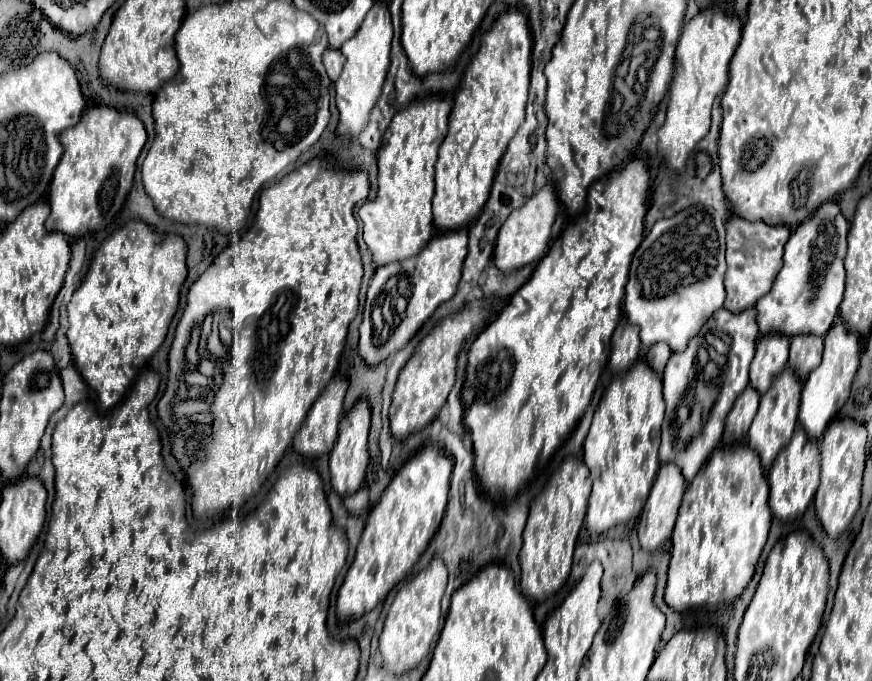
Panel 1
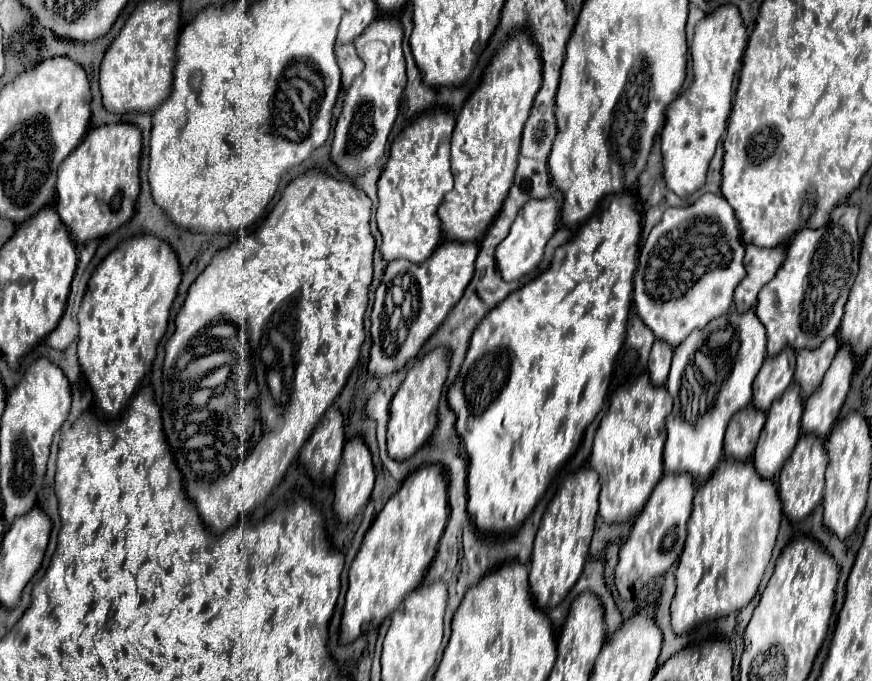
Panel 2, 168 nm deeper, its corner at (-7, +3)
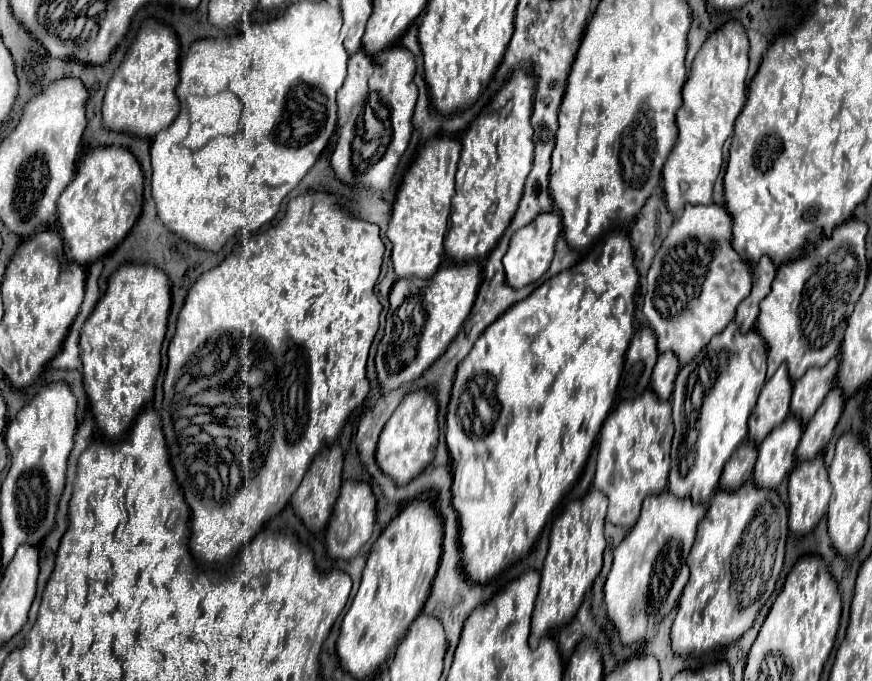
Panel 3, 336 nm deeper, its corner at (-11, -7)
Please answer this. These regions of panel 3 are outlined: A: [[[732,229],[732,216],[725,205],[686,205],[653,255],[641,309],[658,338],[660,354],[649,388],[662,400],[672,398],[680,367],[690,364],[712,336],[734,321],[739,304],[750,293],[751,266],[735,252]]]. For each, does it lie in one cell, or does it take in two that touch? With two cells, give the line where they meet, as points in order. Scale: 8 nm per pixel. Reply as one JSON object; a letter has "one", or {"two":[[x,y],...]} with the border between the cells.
{"A":{"two":[[660,353],[664,350],[671,350],[675,354],[680,366]]}}

